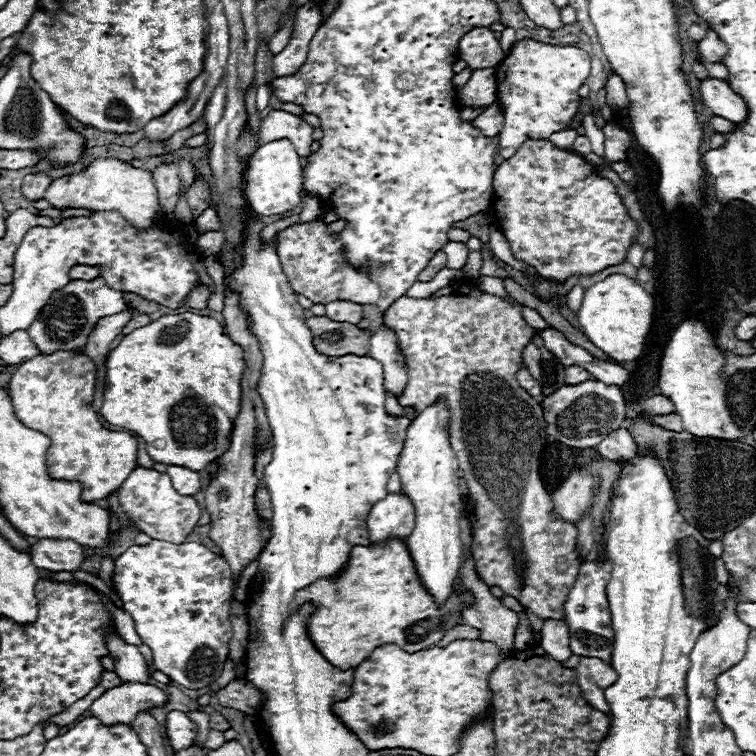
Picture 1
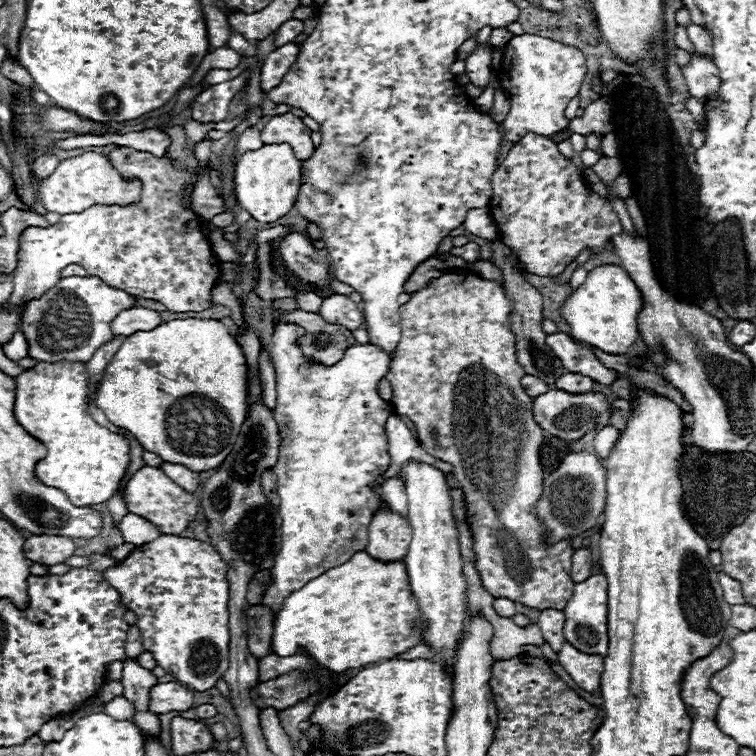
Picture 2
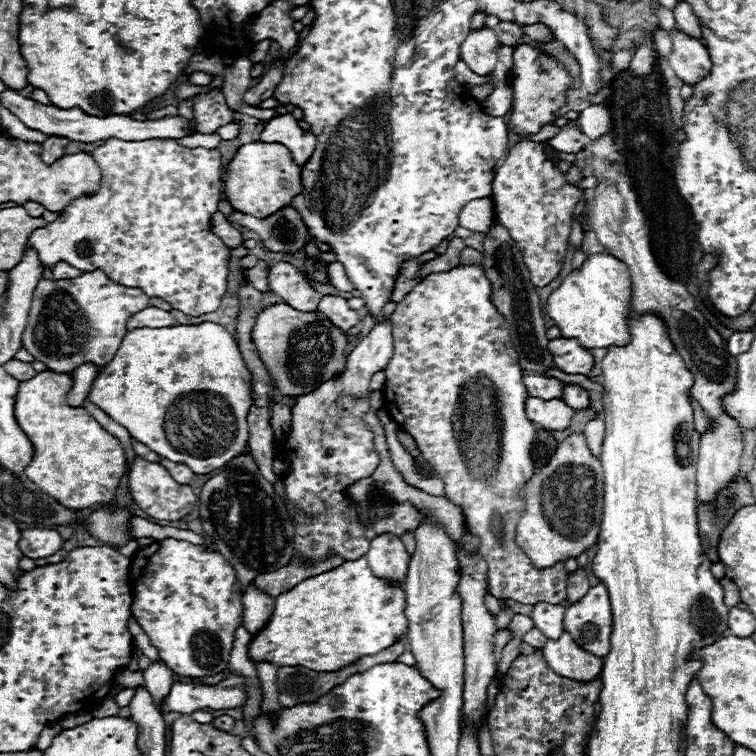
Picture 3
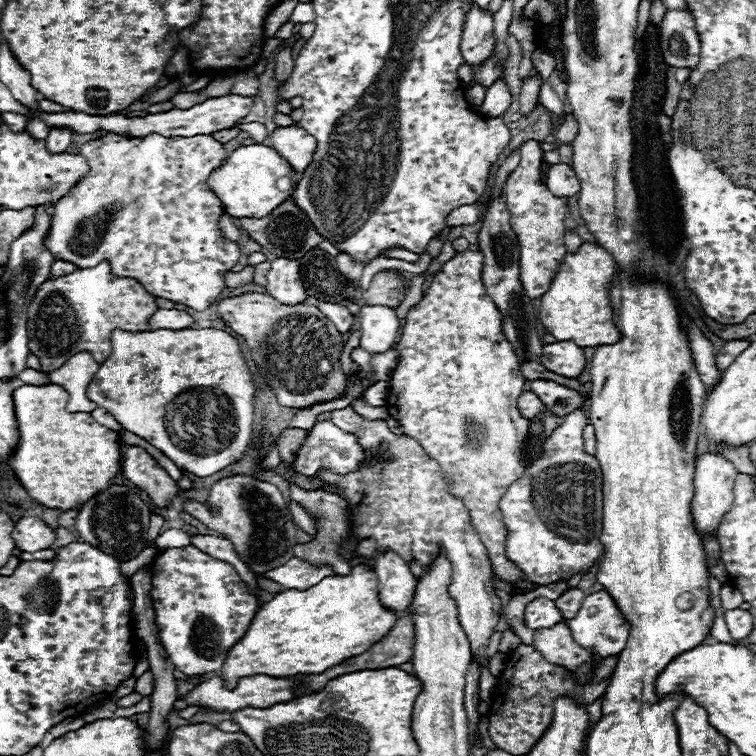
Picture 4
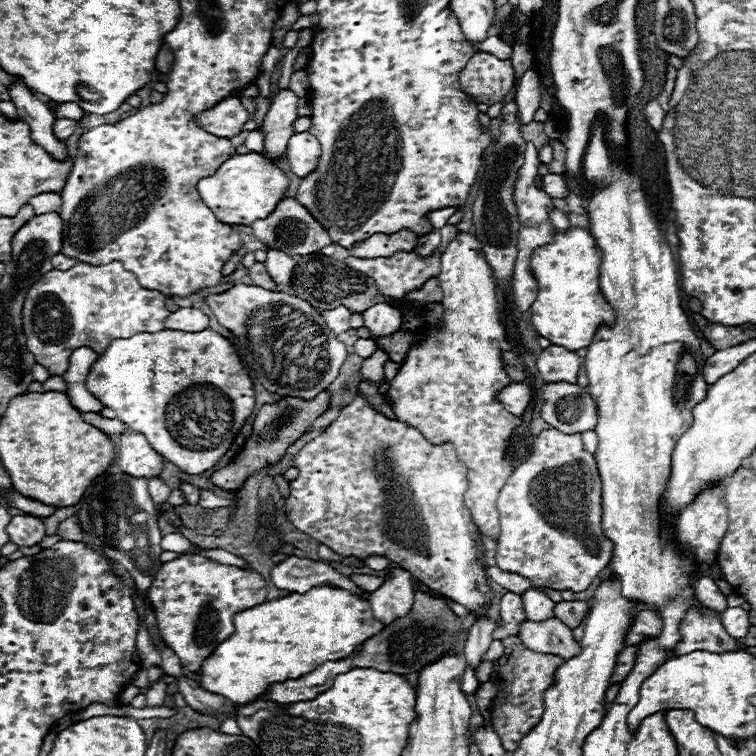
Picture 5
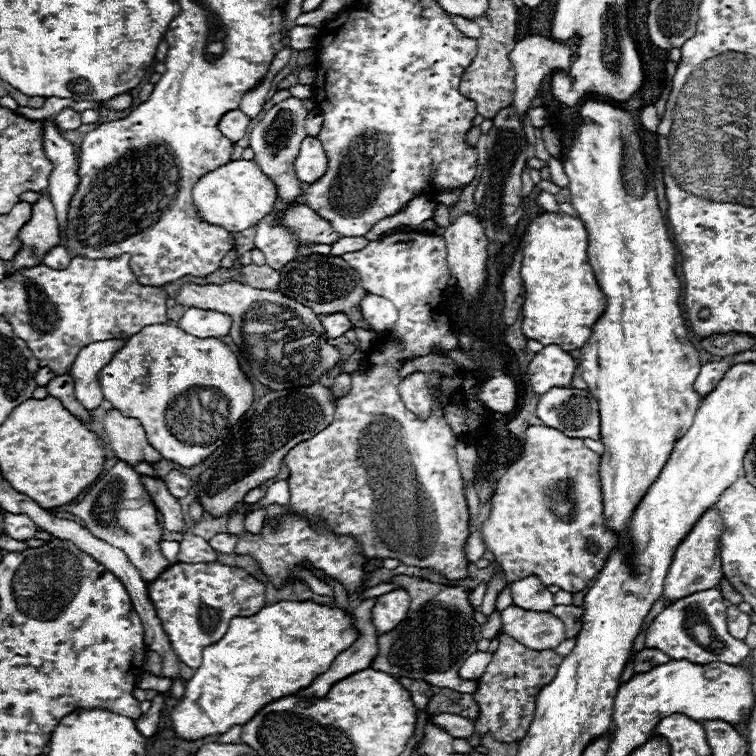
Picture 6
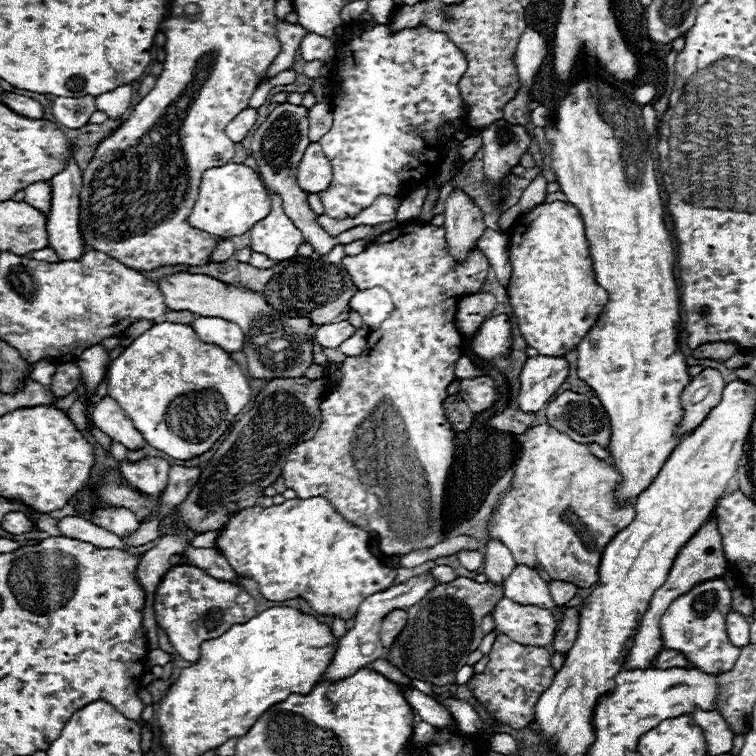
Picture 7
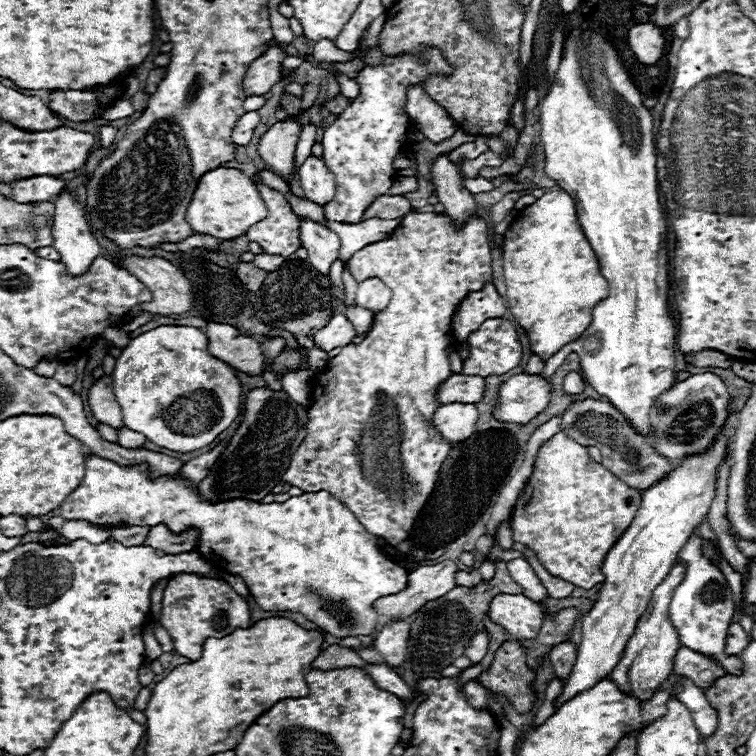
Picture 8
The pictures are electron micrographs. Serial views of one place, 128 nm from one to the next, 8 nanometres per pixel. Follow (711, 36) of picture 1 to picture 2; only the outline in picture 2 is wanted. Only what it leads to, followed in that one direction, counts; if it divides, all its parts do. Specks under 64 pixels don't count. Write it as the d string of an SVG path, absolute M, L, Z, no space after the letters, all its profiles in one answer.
M690 22L686 26L686 32L688 32L688 38L690 42L694 44L694 48L702 54L712 54L712 38L708 34L708 30L704 26L698 26L694 22Z

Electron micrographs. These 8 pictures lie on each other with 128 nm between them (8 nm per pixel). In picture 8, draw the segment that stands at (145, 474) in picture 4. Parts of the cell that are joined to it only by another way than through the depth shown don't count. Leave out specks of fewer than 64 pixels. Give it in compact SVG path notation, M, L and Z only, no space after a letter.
M102 376L100 380L96 380L92 384L88 402L90 402L90 410L98 422L110 424L112 428L122 428L122 414L120 414L116 396L114 396L110 376Z

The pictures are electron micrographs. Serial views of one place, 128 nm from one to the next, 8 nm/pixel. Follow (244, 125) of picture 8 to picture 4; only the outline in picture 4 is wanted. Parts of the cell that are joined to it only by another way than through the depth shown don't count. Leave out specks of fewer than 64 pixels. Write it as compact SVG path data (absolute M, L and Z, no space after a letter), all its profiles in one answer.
M226 94L226 96L220 96L220 98L210 98L210 100L196 104L188 110L174 108L174 110L168 110L168 112L162 112L162 114L148 114L144 118L90 116L90 114L84 114L84 112L62 112L62 114L44 114L44 122L48 122L48 126L68 126L72 132L78 132L78 134L104 130L104 132L132 134L132 136L150 134L150 132L168 134L168 136L196 136L196 134L212 134L212 132L218 132L218 130L232 128L240 118L244 118L248 114L252 104L254 104L254 98Z

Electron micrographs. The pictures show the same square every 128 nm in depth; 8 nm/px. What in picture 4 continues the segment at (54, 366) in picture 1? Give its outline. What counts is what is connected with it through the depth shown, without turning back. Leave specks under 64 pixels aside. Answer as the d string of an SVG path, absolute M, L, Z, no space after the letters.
M26 384L18 390L14 390L12 396L14 396L14 406L16 406L20 442L18 442L16 450L8 456L8 464L14 470L20 484L28 490L30 498L34 498L38 504L42 504L46 508L72 510L78 504L88 502L100 490L104 490L104 486L108 486L110 480L120 472L122 452L120 452L120 440L118 440L116 432L98 424L90 414L68 412L66 410L68 392L62 386Z

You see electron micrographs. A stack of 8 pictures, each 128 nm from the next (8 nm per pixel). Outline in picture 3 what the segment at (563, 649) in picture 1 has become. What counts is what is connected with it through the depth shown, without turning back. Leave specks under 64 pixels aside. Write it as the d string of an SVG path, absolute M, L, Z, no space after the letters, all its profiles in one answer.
M538 602L532 606L530 618L534 620L534 628L538 628L546 638L560 638L564 632L562 620L564 620L564 606L562 604L548 604Z

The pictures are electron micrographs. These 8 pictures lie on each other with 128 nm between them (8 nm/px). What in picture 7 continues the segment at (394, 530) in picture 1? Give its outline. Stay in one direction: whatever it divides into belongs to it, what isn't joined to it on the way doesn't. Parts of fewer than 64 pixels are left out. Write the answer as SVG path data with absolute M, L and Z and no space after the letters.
M396 610L392 612L384 622L382 622L382 628L380 628L380 642L384 648L392 648L396 638L400 636L400 632L404 630L404 624L406 624L406 614L404 610Z

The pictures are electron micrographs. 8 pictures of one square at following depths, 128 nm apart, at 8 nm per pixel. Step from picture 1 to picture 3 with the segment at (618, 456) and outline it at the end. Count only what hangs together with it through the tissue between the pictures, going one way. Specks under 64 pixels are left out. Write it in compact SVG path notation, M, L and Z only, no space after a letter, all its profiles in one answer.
M590 420L584 428L584 436L586 436L590 452L594 456L598 456L600 448L602 448L602 438L604 438L604 422L602 420Z

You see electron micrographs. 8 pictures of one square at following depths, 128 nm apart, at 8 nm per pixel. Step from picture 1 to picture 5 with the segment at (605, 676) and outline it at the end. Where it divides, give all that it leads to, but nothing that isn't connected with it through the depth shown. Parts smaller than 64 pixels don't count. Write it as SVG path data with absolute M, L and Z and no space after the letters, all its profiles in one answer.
M548 618L542 622L524 620L520 624L518 638L526 648L542 654L572 658L580 652L580 644L572 638L572 630L558 618Z

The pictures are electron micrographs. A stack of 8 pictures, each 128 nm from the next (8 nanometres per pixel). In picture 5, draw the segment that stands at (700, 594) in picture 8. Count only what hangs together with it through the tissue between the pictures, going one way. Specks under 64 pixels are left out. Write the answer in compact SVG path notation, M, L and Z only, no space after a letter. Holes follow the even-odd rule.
M690 606L686 610L684 620L680 622L680 634L682 640L670 652L672 658L694 650L704 650L712 654L746 650L744 646L738 646L738 640L724 630L720 616L706 606ZM642 610L626 636L626 646L636 646L648 638L658 638L658 634L662 632L662 626L664 624L662 624L662 618L658 612Z

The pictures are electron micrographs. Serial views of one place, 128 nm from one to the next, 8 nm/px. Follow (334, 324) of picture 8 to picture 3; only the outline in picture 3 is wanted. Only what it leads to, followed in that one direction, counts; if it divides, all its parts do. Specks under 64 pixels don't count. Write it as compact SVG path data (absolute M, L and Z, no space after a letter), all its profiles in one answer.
M324 296L322 300L320 300L320 306L318 306L318 310L332 322L332 324L336 324L340 330L350 330L350 328L354 328L356 324L358 324L358 320L360 320L360 316L358 316L358 312L356 310L352 310L350 306L348 306L348 302L344 300L344 298L338 298L338 296Z

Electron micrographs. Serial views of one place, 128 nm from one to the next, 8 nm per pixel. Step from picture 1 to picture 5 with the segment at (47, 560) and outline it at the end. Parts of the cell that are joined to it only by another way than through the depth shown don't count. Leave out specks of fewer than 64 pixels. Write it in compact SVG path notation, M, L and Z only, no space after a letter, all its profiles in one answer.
M20 514L20 516L12 516L10 524L6 526L6 534L10 538L10 542L18 544L18 546L34 546L38 544L46 534L44 534L44 524L40 518L28 516L28 514Z

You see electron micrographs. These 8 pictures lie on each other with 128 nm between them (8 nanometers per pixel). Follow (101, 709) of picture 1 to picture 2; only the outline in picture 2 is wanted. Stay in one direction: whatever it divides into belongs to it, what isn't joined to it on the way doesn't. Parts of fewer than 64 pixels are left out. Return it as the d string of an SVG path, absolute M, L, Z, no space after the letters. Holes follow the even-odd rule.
M180 682L156 684L150 694L150 710L154 714L166 712L186 712L194 704L194 694L188 686ZM124 696L120 698L114 698L112 702L104 704L104 712L112 718L124 718L124 720L130 720L132 714L134 714L134 706L132 702L128 702Z

